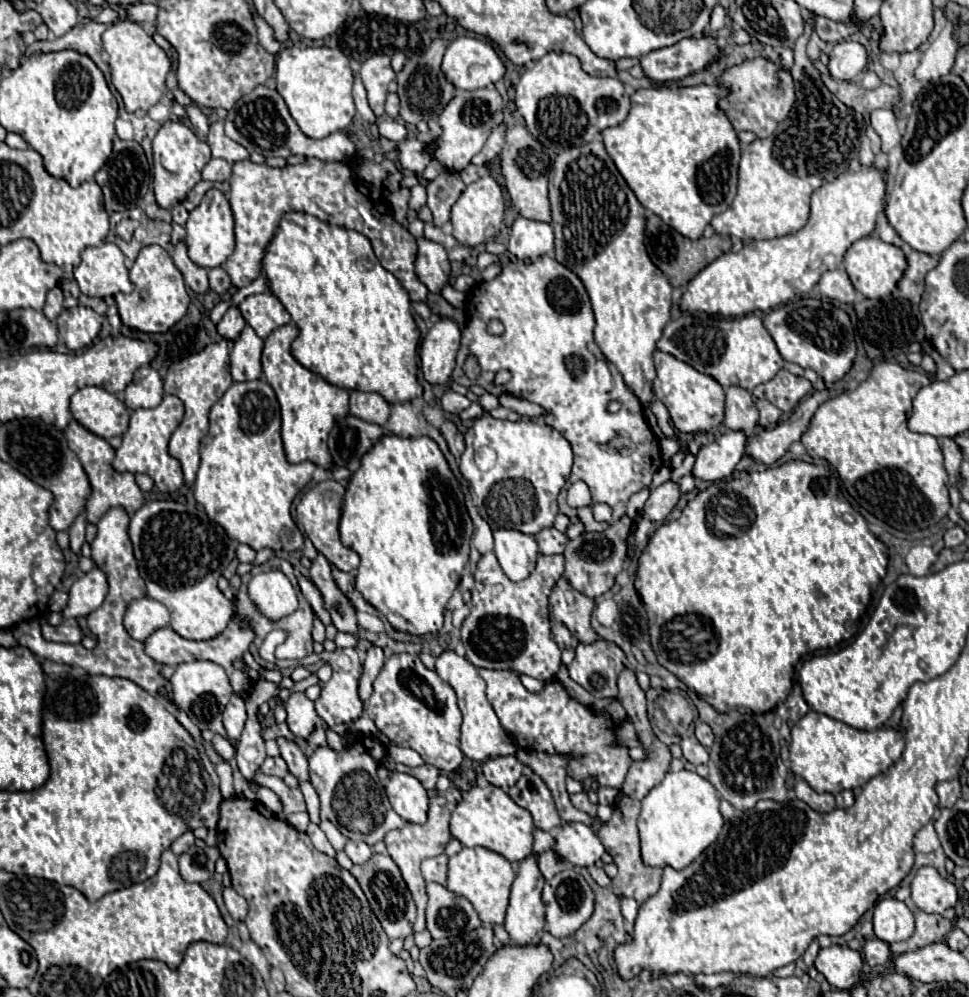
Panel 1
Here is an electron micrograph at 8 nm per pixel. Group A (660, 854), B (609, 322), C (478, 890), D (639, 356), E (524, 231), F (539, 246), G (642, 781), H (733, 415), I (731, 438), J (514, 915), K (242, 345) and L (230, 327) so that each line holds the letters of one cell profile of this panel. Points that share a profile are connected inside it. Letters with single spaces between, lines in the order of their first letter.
A
B D
C
E F
G
H
I
J
K
L

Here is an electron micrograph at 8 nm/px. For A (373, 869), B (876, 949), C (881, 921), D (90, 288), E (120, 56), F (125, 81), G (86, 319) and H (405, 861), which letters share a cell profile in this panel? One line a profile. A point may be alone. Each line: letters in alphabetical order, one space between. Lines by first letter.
A
B
C
D
E F
G
H

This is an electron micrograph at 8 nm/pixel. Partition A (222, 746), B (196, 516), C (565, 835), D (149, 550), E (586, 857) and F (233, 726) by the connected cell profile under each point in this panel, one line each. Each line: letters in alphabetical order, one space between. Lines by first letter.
A
B D
C E
F

